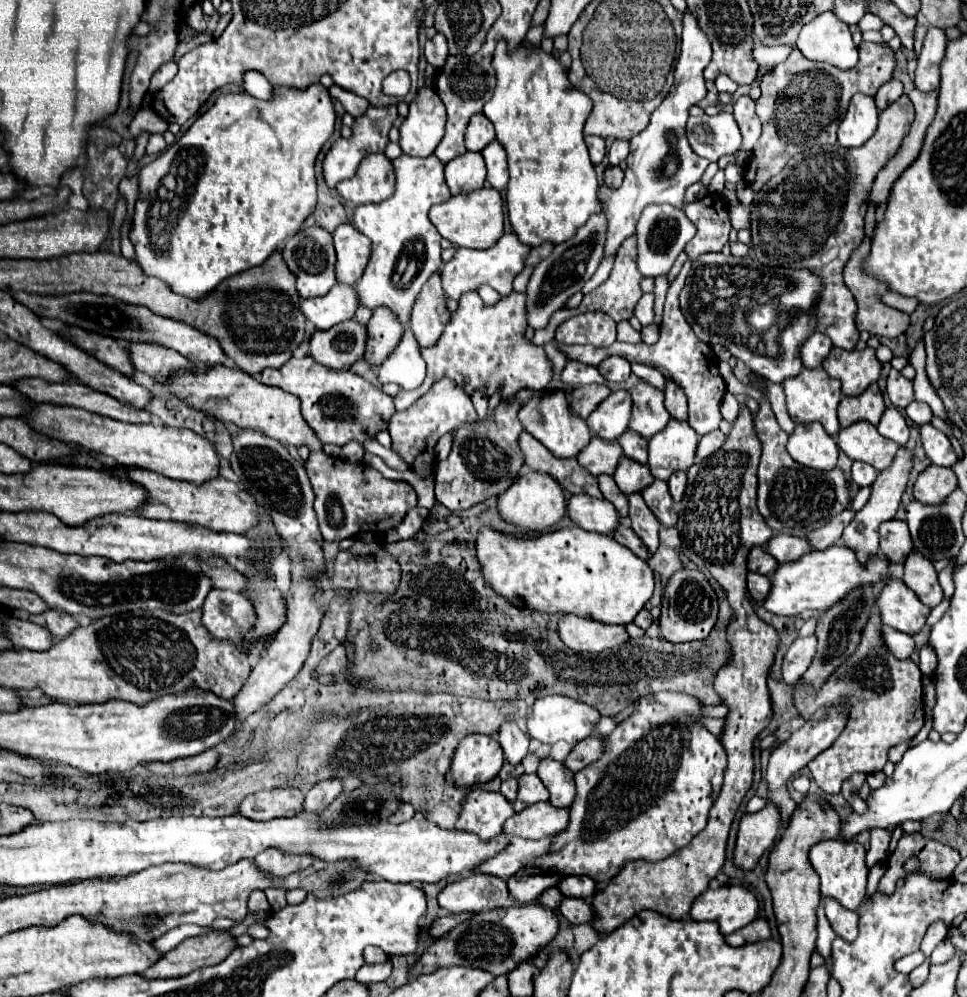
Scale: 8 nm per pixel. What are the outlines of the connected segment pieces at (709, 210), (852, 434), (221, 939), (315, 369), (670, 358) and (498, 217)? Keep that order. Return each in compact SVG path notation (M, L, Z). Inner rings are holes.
M707 194L705 198L687 204L683 210L697 228L697 234L685 246L687 256L695 260L699 254L705 252L721 252L721 248L729 242L729 232L731 232L729 212L723 198Z
M855 422L847 428L839 430L837 446L851 458L871 464L875 470L885 470L895 460L897 450L901 448L897 442L883 438L875 426L869 422Z
M209 930L207 934L201 934L201 936L195 936L195 938L187 938L183 940L177 948L169 950L159 962L155 962L151 968L147 968L143 972L145 978L179 978L179 976L185 976L193 970L199 970L199 968L205 968L205 966L213 966L213 964L219 964L223 958L227 958L227 954L231 954L231 950L235 950L239 944L237 944L237 938L229 932L229 930Z
M311 356L291 358L281 368L267 368L261 372L261 382L279 386L289 394L299 396L301 414L305 422L317 432L323 444L343 446L351 440L363 444L373 440L377 432L387 428L387 422L397 412L393 398L349 370L331 370L315 362Z
M687 260L679 272L679 276L671 282L671 288L667 292L667 300L665 300L665 312L660 325L659 340L653 346L647 344L623 344L623 342L613 342L609 348L595 348L595 346L563 346L559 344L559 348L567 354L569 360L579 360L583 364L591 364L597 366L601 364L605 358L609 356L623 356L629 362L641 362L647 366L657 368L659 372L663 372L663 376L669 376L671 380L675 380L679 386L683 386L687 400L689 400L689 422L691 428L695 428L697 434L707 434L719 428L719 422L723 420L719 414L719 406L717 402L723 400L725 394L725 382L719 374L719 360L713 352L711 346L707 346L705 342L701 342L699 338L695 338L695 332L691 330L691 326L687 324L687 320L683 318L683 312L679 308L679 292L683 288L683 282L687 278L691 270L691 260Z
M483 186L475 192L467 192L467 194L459 194L449 198L443 204L437 204L429 210L429 220L435 224L435 228L439 230L439 234L447 240L451 240L457 246L465 246L465 248L491 248L495 246L495 242L501 238L503 234L503 222L505 222L505 214L503 214L503 200L501 200L501 192L499 190L491 190L489 186Z

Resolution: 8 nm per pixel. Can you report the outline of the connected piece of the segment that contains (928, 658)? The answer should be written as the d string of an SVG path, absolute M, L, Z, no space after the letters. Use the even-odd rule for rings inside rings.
M925 644L919 652L919 668L925 676L931 676L935 672L937 666L937 658L935 658L935 650L931 650L929 644Z

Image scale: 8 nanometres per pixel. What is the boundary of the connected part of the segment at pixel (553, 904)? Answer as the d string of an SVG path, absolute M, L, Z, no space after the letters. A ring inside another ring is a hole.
M555 886L555 888L549 888L549 890L545 890L543 894L541 894L541 904L543 906L547 906L547 908L551 908L551 910L555 910L555 908L559 908L559 904L563 902L563 894L559 894L559 888Z

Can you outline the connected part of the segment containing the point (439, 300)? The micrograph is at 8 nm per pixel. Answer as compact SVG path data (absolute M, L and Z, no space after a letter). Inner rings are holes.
M433 274L425 282L419 298L415 300L415 308L411 310L411 330L419 346L433 346L445 330L449 316L451 312L445 306L441 278L439 274Z

